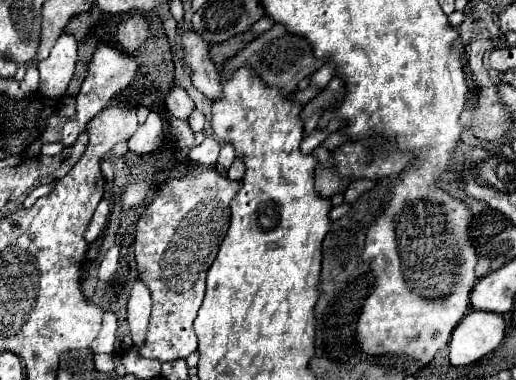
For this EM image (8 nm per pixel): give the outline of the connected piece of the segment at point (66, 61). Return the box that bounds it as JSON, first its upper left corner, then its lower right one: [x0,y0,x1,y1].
[37,33,77,97]

